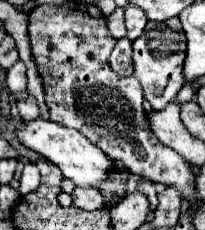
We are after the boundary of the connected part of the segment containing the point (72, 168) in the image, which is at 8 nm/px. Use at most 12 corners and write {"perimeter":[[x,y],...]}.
{"perimeter":[[37,118],[21,144],[77,186],[115,174],[113,158],[77,130]]}

